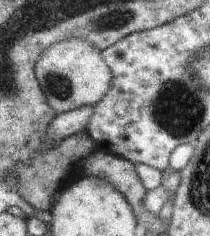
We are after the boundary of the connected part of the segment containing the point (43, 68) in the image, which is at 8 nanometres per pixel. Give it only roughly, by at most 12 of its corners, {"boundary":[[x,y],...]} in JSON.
{"boundary":[[85,38],[50,45],[34,74],[59,115],[94,106],[111,87]]}

